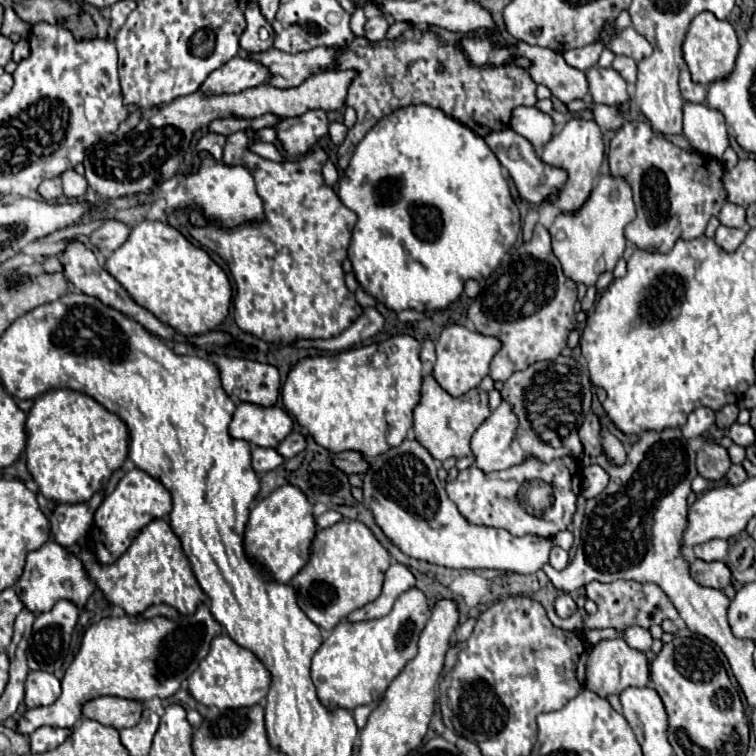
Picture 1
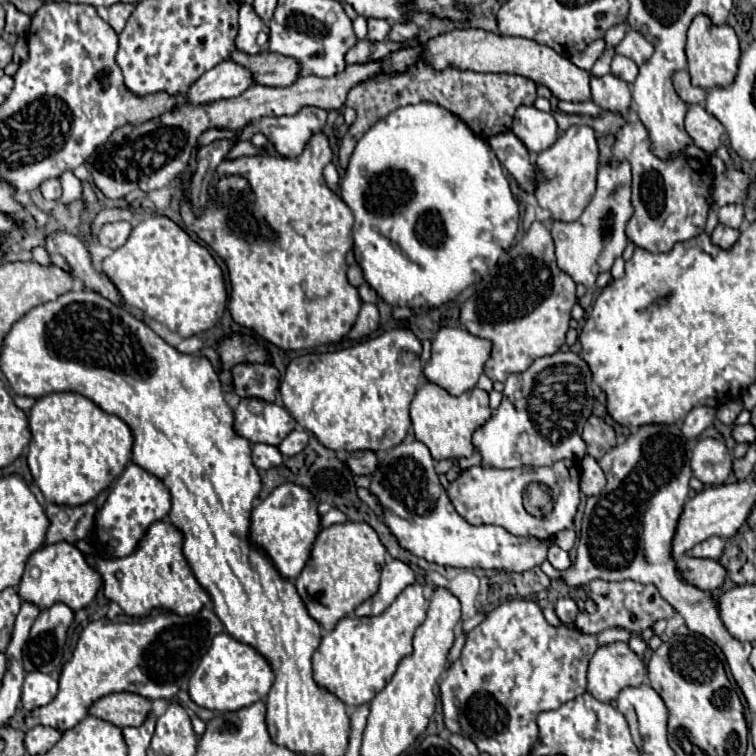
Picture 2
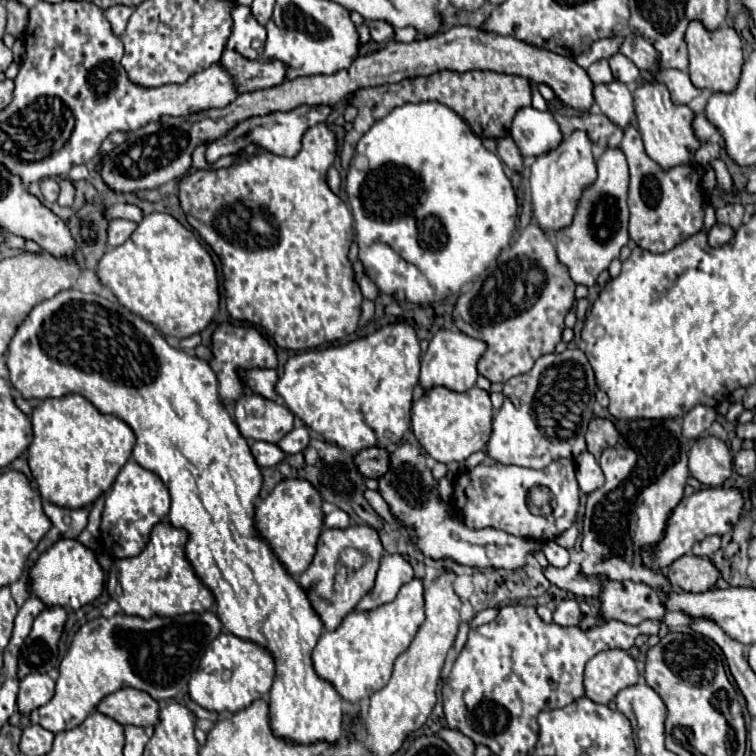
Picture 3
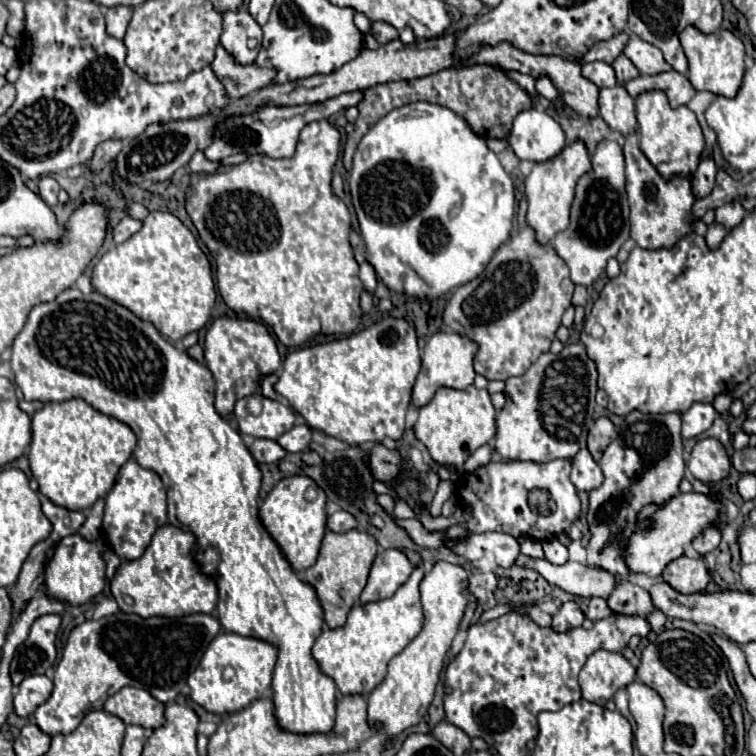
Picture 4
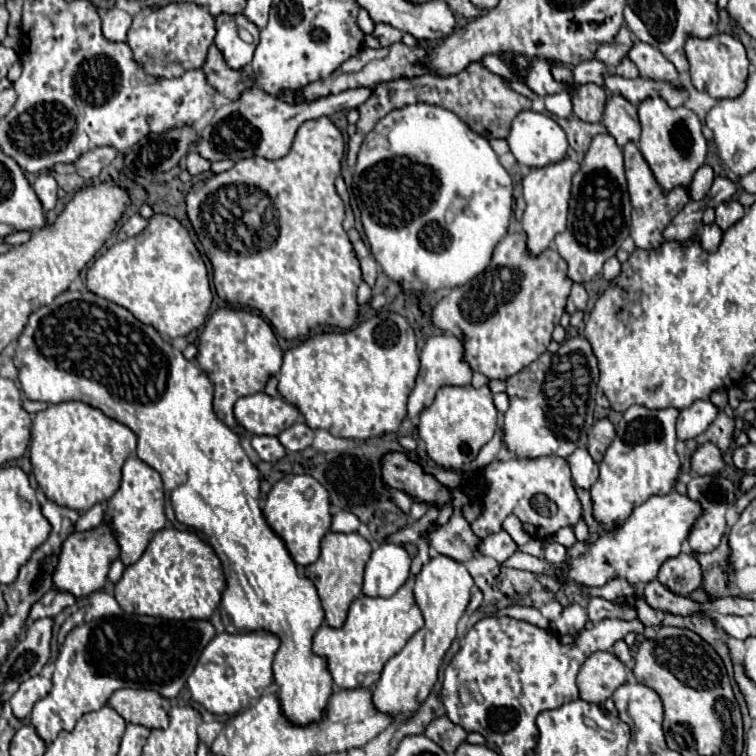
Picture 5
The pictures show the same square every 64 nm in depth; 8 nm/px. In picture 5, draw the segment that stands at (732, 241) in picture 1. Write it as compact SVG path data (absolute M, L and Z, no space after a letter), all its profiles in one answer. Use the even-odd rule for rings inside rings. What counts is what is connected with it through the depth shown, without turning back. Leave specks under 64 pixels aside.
M706 224L706 226L704 226L704 234L700 236L702 248L708 250L708 252L716 252L716 248L718 248L720 242L722 242L722 234L724 234L724 232L720 230L718 224Z

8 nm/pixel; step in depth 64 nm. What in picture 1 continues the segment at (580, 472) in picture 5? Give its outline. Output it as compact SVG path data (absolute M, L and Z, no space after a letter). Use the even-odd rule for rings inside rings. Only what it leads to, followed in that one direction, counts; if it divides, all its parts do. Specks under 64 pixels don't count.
M586 466L582 470L582 496L584 498L596 498L598 494L604 492L608 486L608 472L600 466Z

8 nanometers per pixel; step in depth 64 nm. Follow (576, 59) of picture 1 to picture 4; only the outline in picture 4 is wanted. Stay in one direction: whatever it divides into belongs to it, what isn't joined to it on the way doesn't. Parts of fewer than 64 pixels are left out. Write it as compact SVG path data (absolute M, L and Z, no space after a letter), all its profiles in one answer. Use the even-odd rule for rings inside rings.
M620 32L618 36L614 36L612 40L604 40L604 42L596 42L580 60L580 64L590 64L594 60L604 60L604 62L612 62L616 56L622 54L624 44L628 42L628 34Z

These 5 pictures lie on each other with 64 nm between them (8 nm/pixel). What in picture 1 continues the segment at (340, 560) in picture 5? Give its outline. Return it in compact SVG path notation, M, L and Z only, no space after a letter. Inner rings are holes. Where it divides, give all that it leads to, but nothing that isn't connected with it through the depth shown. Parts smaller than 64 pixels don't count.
M340 520L334 526L316 532L310 546L310 560L290 580L290 586L294 588L298 606L306 612L306 616L320 628L332 630L348 616L348 612L362 608L380 596L384 574L390 564L392 558L388 550L362 522Z

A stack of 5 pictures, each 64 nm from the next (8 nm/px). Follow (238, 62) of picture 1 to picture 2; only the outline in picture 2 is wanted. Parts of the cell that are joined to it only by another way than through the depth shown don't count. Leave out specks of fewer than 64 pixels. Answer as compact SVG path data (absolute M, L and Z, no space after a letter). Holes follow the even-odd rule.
M224 60L224 64L208 70L196 84L192 84L192 92L188 92L186 96L192 96L196 104L208 104L208 100L240 96L254 82L256 80L250 68L234 60Z

